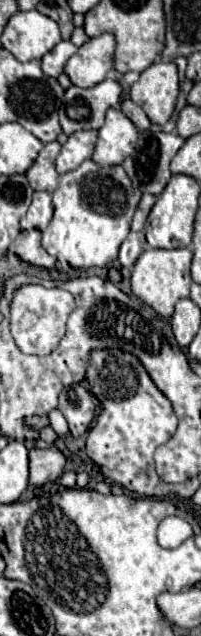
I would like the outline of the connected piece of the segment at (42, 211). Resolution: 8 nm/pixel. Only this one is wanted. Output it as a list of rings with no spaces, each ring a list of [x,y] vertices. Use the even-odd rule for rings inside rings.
[[[35,191],[31,207],[29,207],[29,211],[20,221],[21,231],[39,229],[41,231],[41,241],[43,241],[43,231],[49,225],[51,217],[53,217],[51,193],[47,193],[47,191]]]

